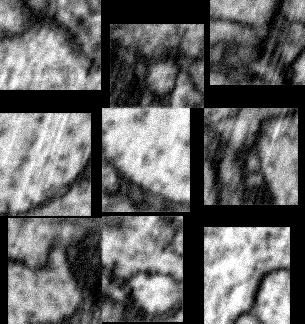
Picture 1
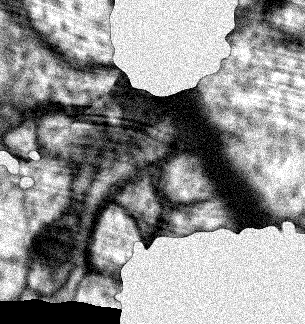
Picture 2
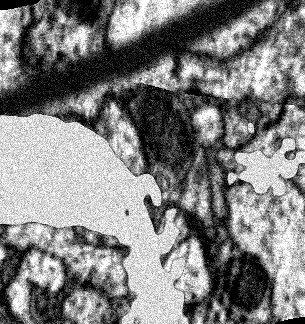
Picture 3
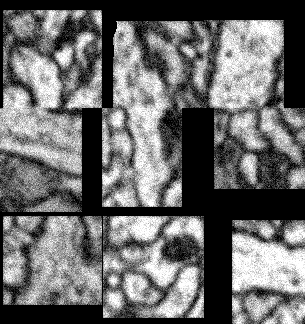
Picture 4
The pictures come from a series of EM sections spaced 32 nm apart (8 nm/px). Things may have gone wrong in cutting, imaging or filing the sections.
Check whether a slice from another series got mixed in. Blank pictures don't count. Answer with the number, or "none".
4

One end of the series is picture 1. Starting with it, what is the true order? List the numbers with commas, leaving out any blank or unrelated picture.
1, 2, 3

